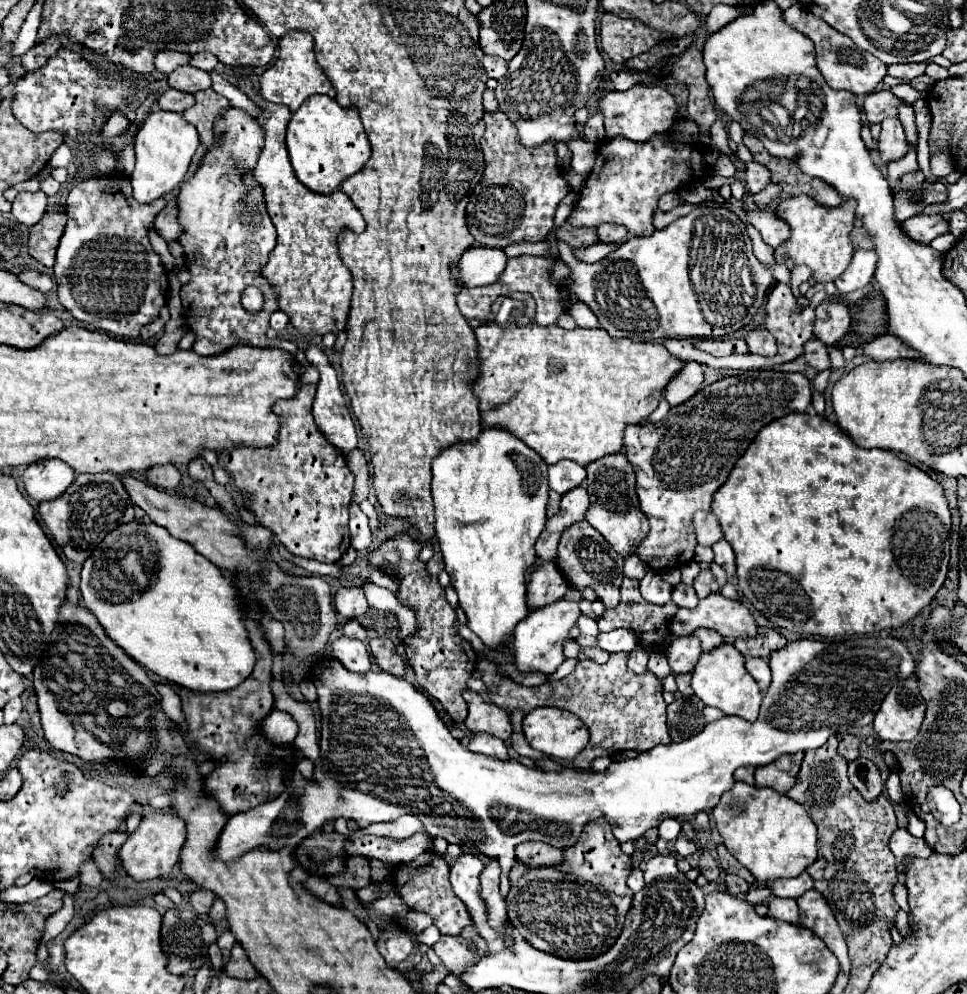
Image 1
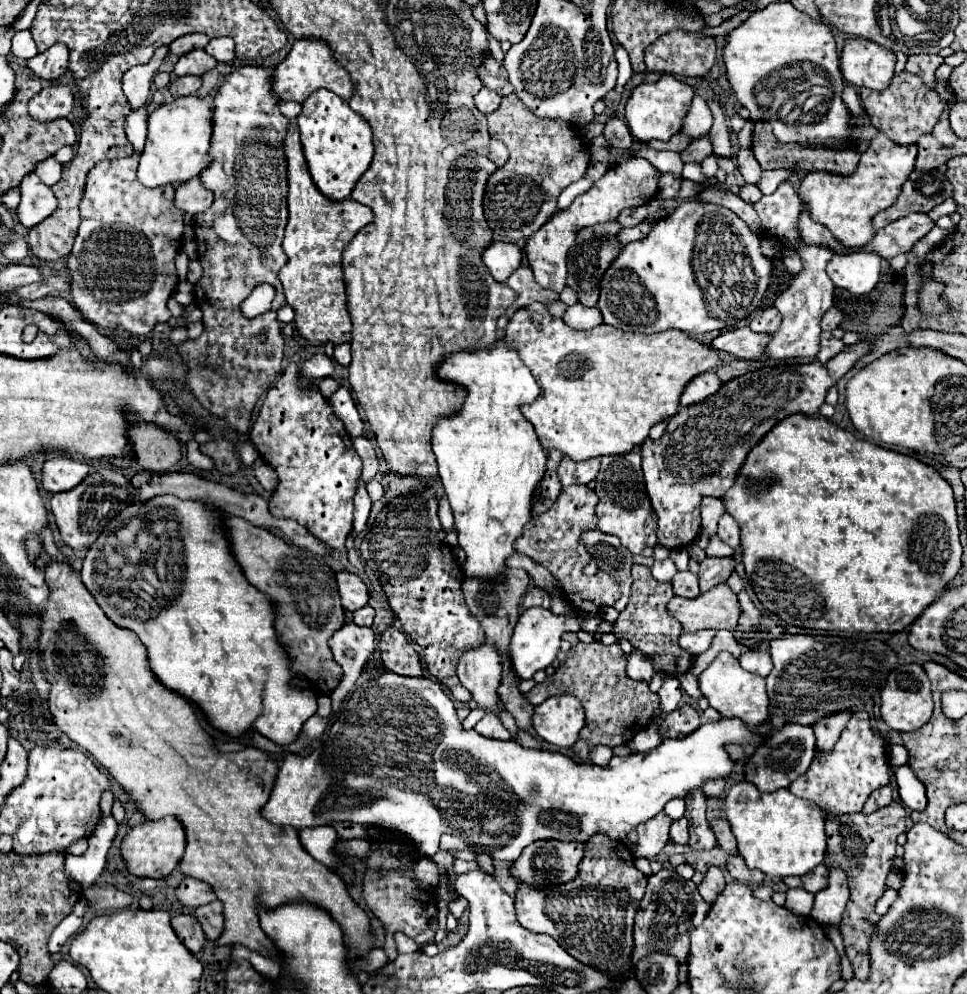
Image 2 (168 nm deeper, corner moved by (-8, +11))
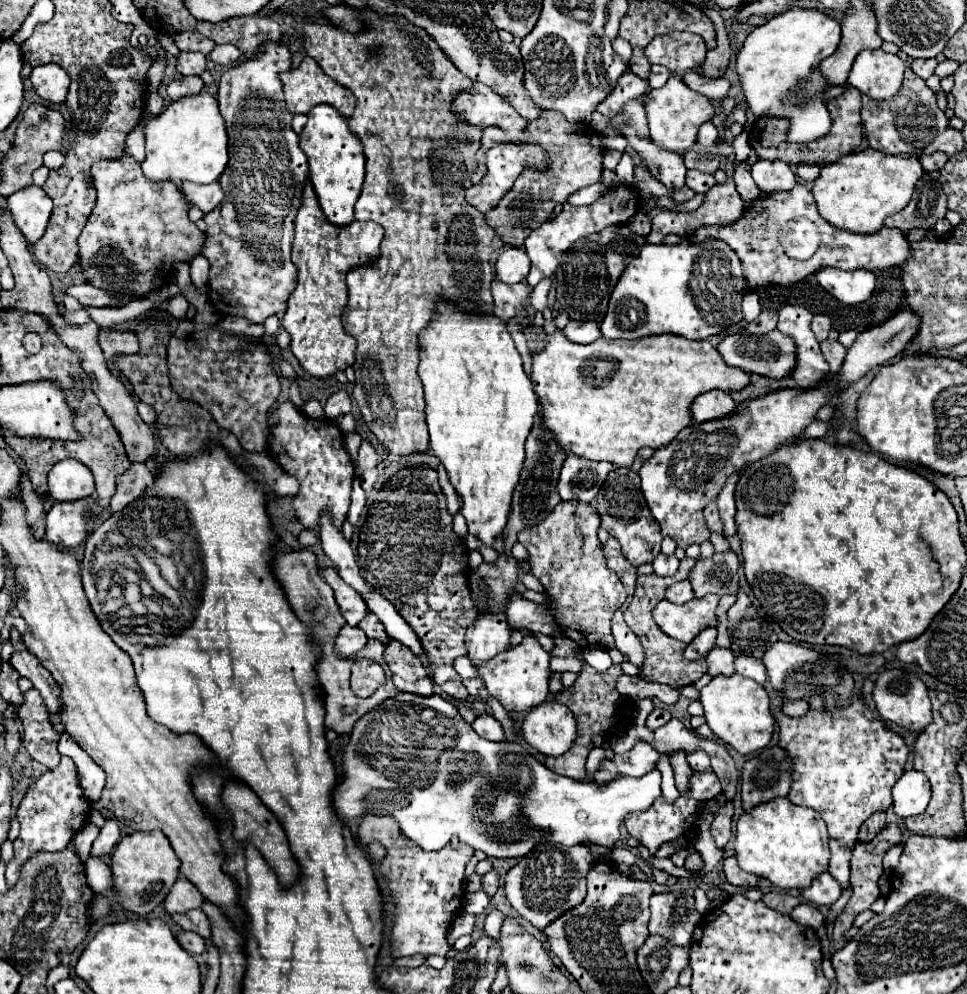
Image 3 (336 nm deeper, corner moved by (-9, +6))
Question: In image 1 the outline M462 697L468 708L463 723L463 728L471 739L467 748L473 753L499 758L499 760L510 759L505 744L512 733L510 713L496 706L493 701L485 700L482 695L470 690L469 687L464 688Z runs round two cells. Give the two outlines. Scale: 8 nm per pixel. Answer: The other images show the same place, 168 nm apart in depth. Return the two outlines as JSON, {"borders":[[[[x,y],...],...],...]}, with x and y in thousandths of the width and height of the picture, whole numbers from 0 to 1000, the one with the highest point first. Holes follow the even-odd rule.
{"borders":[[[[485,691],[480,692],[478,701],[484,712],[479,732],[485,739],[503,737],[520,745],[527,743],[529,737],[527,717],[513,710],[510,705],[502,704],[498,699],[486,694]]],[[[491,737],[486,739],[483,753],[489,758],[499,759],[516,763],[516,765],[527,764],[522,745],[509,740],[509,738]]]]}

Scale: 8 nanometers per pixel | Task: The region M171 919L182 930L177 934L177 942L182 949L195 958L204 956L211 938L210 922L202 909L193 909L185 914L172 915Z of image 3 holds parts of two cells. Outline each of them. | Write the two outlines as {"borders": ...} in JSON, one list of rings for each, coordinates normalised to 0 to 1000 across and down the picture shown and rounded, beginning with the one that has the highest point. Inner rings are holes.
{"borders":[[[[200,914],[191,920],[178,921],[177,925],[182,928],[190,937],[202,938],[213,948],[218,944],[217,928],[209,914]]],[[[188,935],[182,943],[184,950],[186,950],[193,960],[198,960],[202,964],[207,964],[205,960],[208,960],[208,963],[211,962],[215,948],[209,945],[209,942],[202,940],[202,938],[190,937]]]]}

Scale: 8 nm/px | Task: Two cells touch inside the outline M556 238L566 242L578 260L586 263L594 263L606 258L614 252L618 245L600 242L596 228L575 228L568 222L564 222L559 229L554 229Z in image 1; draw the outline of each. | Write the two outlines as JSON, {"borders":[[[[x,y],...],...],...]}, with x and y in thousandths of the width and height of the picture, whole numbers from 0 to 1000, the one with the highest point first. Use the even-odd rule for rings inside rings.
{"borders":[[[[583,223],[578,230],[573,230],[575,239],[585,243],[592,252],[608,251],[608,247],[619,244],[616,229],[595,229],[587,223]]],[[[619,242],[618,245],[608,247],[608,251],[594,252],[594,255],[598,262],[606,265],[614,265],[627,260],[628,257],[635,254],[635,251],[638,251],[638,248],[639,246]]]]}

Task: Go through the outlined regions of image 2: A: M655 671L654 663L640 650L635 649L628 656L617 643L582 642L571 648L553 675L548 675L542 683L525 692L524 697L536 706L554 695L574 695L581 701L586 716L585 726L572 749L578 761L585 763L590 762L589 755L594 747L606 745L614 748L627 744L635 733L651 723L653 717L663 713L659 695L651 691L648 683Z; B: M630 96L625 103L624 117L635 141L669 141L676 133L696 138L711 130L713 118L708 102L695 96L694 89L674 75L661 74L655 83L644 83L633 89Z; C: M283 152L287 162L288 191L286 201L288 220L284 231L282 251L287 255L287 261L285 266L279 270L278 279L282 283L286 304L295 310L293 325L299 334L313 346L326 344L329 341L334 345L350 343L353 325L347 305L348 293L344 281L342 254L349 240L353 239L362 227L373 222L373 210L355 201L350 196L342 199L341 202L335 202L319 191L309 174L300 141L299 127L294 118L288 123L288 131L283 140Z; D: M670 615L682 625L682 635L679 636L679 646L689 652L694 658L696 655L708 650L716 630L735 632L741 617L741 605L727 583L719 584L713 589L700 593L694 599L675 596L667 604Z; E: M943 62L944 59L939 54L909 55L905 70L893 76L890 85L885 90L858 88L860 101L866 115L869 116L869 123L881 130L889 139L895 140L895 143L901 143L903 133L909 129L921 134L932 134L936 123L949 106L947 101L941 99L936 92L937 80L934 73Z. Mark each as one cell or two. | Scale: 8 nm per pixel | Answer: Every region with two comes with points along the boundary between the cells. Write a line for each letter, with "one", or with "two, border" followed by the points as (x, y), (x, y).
A: two, border (628, 656), (625, 668), (626, 673), (631, 678), (647, 682)
B: two, border (694, 95), (688, 110), (681, 120), (680, 132)
C: one
D: two, border (715, 630), (710, 628), (699, 629), (693, 632), (683, 631)
E: two, border (904, 70), (916, 74), (935, 91)

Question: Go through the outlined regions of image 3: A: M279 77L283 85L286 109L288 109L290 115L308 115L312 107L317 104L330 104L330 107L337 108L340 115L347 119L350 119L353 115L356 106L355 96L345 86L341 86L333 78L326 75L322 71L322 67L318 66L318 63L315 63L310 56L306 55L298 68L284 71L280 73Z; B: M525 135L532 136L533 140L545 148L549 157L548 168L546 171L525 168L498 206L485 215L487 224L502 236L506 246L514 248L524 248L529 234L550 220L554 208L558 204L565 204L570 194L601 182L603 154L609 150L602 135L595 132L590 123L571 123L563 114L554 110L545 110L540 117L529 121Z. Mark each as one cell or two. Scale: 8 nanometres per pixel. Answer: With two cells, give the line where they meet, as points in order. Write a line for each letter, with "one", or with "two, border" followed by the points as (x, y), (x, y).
A: one
B: one

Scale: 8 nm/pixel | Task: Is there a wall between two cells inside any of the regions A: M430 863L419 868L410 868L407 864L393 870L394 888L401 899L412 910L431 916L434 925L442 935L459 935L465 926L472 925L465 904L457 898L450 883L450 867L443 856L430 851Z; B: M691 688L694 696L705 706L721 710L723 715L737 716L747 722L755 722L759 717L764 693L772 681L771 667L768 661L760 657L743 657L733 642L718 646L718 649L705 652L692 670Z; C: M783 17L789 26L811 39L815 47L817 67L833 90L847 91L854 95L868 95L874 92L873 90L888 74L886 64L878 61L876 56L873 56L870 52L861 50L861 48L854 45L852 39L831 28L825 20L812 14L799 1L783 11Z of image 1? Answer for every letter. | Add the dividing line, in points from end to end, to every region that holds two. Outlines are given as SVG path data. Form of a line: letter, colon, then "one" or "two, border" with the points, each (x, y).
A: one
B: two, border (746, 657), (744, 659), (744, 667), (763, 693)
C: one

